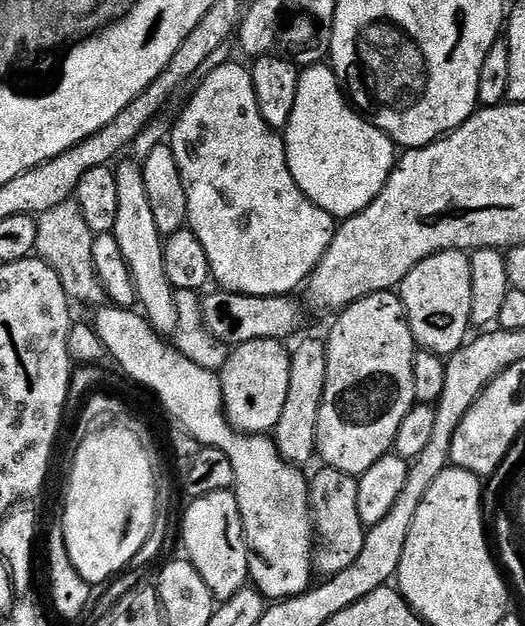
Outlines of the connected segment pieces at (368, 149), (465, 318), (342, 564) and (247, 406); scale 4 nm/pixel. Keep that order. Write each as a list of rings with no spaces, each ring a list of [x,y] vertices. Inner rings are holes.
[[[321,62],[315,66],[308,66],[303,69],[302,74],[298,78],[298,90],[294,98],[294,110],[288,119],[288,125],[282,130],[282,139],[284,142],[284,153],[288,159],[288,169],[301,195],[305,197],[315,208],[320,208],[325,215],[335,218],[337,221],[343,222],[349,216],[357,216],[360,212],[364,212],[378,198],[378,194],[386,186],[386,182],[390,178],[392,169],[398,163],[398,148],[392,143],[391,136],[386,135],[382,130],[378,130],[370,121],[368,121],[353,105],[350,103],[345,89],[342,87],[342,80],[339,75],[336,76],[327,68],[327,63]]]
[[[439,252],[426,258],[406,274],[401,282],[398,295],[404,303],[404,314],[417,345],[428,352],[437,352],[441,358],[447,358],[459,348],[463,348],[469,339],[468,328],[472,324],[472,279],[470,278],[470,259],[463,252]]]
[[[327,466],[321,469],[316,477],[311,477],[308,486],[308,510],[314,529],[312,562],[315,571],[324,575],[321,577],[331,578],[358,562],[364,549],[366,529],[358,514],[359,479]]]
[[[255,340],[237,344],[218,375],[224,395],[224,415],[237,432],[268,434],[282,418],[287,395],[290,394],[289,349],[279,340]]]

